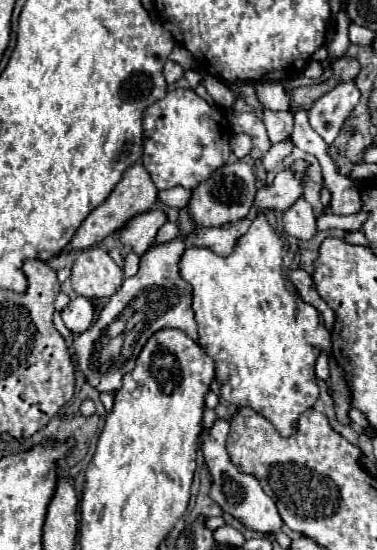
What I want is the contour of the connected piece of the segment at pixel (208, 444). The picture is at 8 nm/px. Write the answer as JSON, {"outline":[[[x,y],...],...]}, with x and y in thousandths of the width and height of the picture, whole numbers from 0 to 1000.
{"outline":[[[570,764],[560,778],[538,778],[528,800],[533,800],[533,818],[554,855],[560,855],[560,905],[592,924],[592,931],[613,935],[618,942],[629,942],[655,964],[676,964],[687,971],[724,971],[735,964],[745,964],[751,945],[735,931],[729,913],[719,909],[719,902],[708,902],[687,880],[687,873],[676,873],[676,865],[666,862],[645,862],[623,851],[623,844],[613,844],[599,818],[602,785],[607,785],[607,764]]]}

